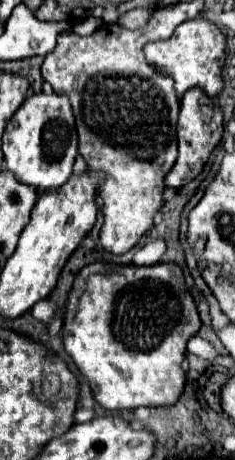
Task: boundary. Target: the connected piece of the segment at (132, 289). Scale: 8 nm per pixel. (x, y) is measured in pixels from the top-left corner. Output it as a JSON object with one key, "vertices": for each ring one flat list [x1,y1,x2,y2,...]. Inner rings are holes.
{"vertices":[[92,263,76,275,66,305,62,335,68,355,90,381,100,407,108,411,134,411,136,407,174,405,178,401,186,385,186,371,182,369,186,343,198,333,200,325,196,303,176,263,158,263,150,267]]}

